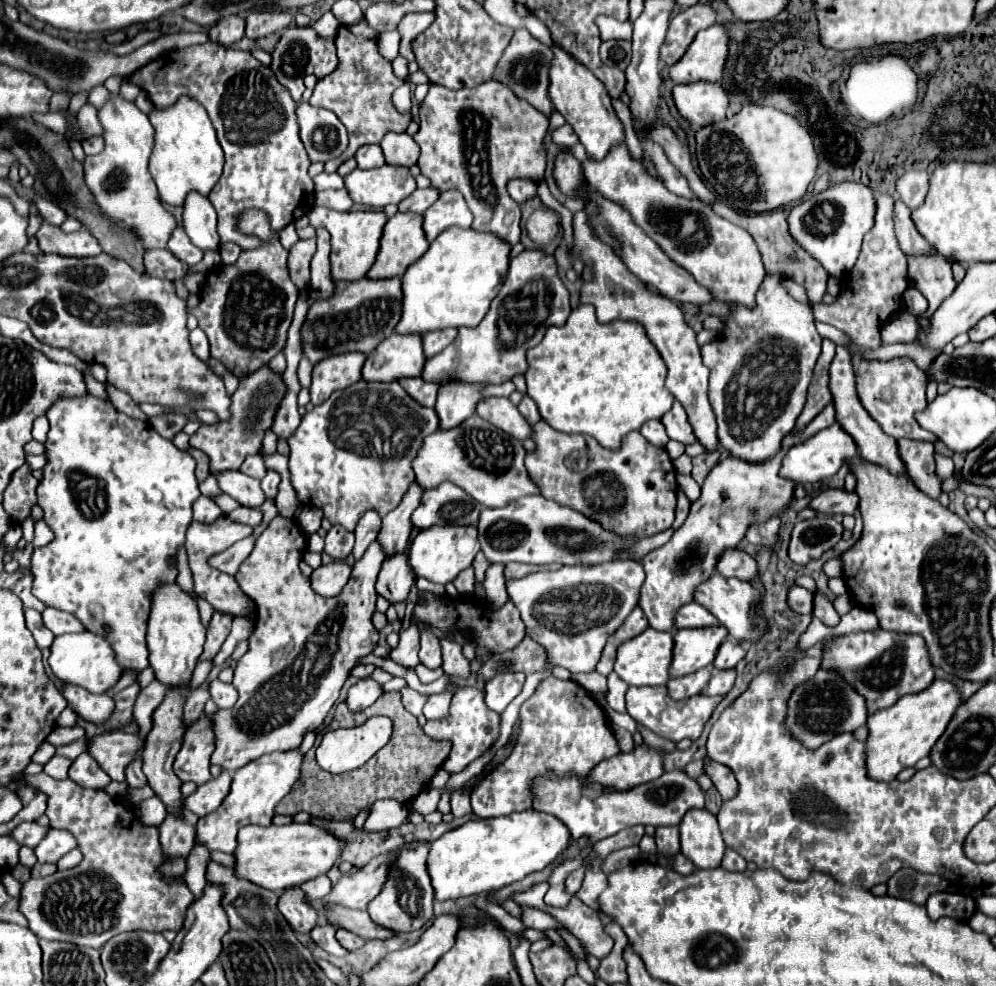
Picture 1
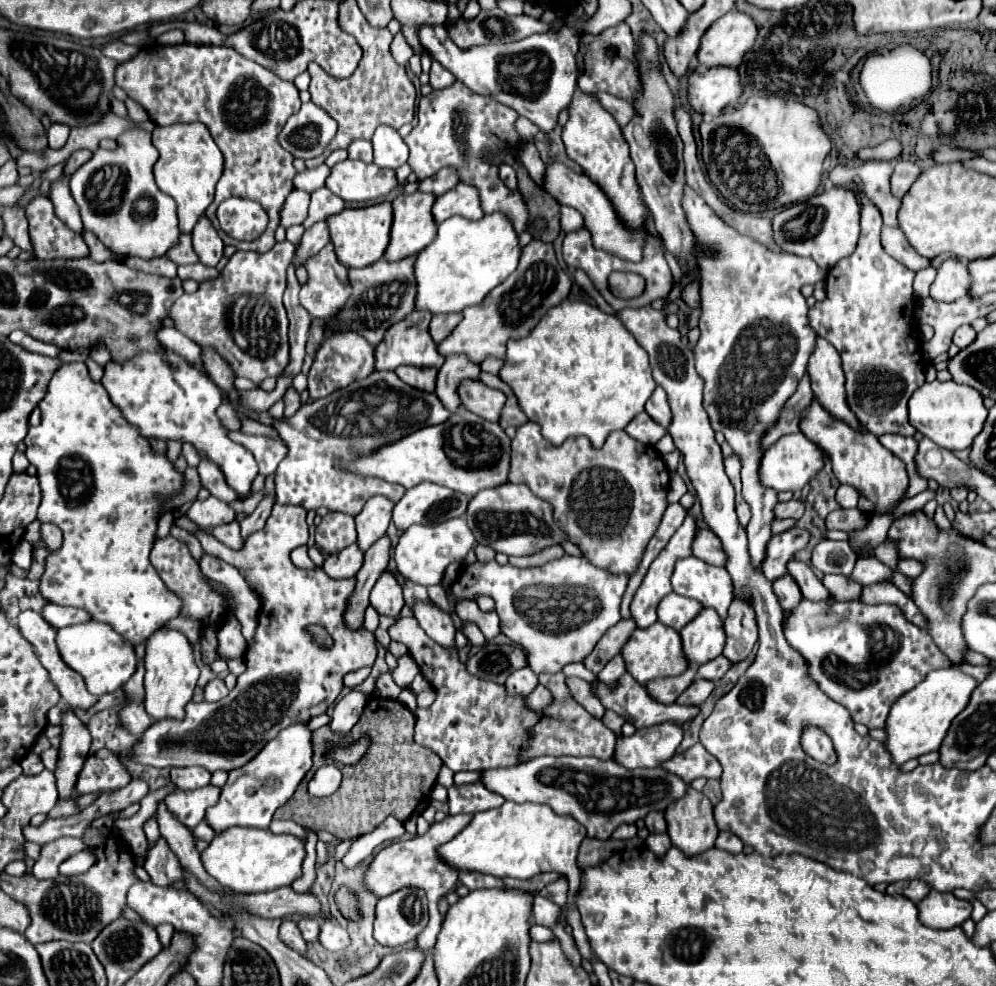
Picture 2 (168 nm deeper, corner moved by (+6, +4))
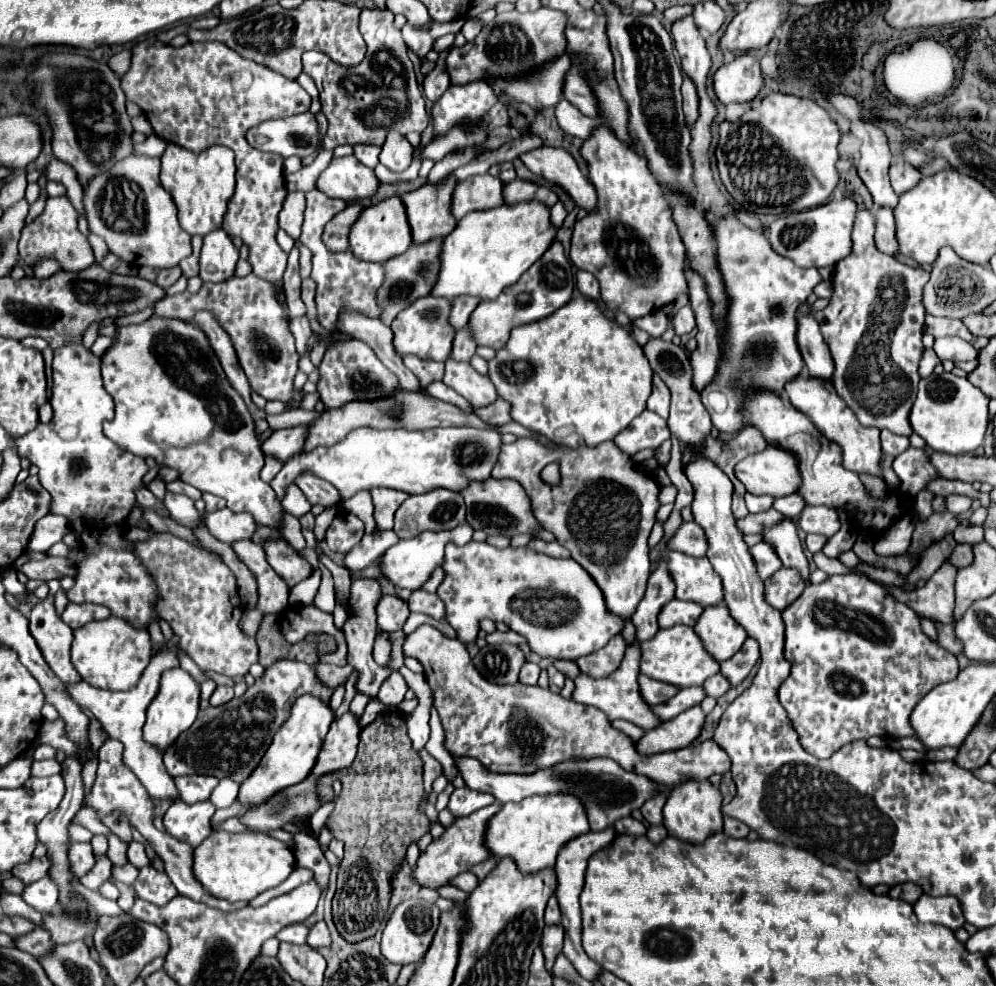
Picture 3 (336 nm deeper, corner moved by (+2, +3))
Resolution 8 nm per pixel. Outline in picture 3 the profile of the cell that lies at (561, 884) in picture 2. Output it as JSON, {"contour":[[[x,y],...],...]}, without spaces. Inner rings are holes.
{"contour":[[[552,897],[552,899],[548,901],[544,921],[546,921],[546,925],[556,925],[556,923],[560,923],[560,909],[558,909],[558,901],[556,901],[556,897]]]}

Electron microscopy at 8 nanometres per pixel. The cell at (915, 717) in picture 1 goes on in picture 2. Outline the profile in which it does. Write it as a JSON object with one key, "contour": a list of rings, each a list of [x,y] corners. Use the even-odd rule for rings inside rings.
{"contour":[[[946,668],[930,672],[916,688],[904,692],[892,704],[890,716],[886,718],[884,748],[890,754],[890,760],[894,760],[894,764],[904,764],[910,758],[938,750],[950,722],[966,708],[970,692],[976,686],[978,682],[972,676],[962,674],[958,668]]]}

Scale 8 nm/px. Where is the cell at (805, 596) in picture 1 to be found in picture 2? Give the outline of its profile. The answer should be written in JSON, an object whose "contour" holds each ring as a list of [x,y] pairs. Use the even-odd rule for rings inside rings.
{"contour":[[[790,576],[774,580],[774,594],[778,596],[782,610],[794,610],[804,598],[798,584],[794,584],[794,580]]]}

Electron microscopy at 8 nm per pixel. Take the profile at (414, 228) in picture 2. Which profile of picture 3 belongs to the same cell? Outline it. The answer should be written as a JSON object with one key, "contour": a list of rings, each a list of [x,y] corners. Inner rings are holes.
{"contour":[[[448,175],[438,183],[426,183],[426,185],[414,189],[414,191],[402,195],[402,201],[406,205],[406,213],[408,213],[408,221],[410,221],[410,227],[412,227],[414,243],[426,243],[426,241],[432,241],[436,237],[446,237],[446,233],[454,231],[456,219],[450,213],[450,197],[454,193],[456,183],[458,183],[456,177]]]}

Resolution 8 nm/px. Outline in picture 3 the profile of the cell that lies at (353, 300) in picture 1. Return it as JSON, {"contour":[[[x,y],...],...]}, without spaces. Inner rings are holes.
{"contour":[[[442,237],[420,245],[412,245],[406,253],[386,261],[386,279],[378,291],[378,299],[384,309],[382,323],[390,325],[400,311],[412,305],[418,297],[430,293],[430,285],[434,285],[434,277],[438,277],[438,249],[442,249]]]}

